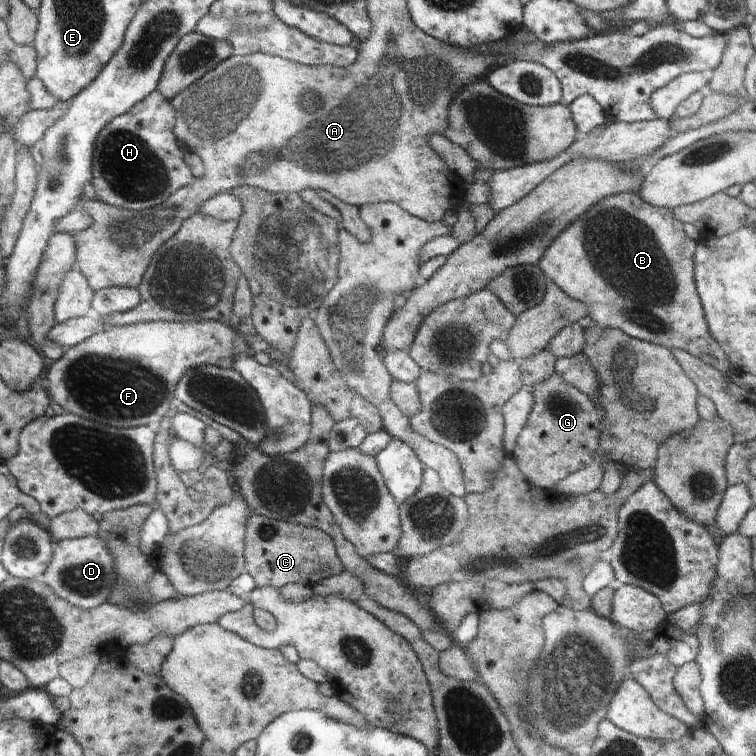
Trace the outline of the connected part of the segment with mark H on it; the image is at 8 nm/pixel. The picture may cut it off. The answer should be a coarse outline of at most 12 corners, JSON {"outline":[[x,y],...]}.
{"outline":[[158,90],[99,132],[96,198],[141,212],[193,180]]}

